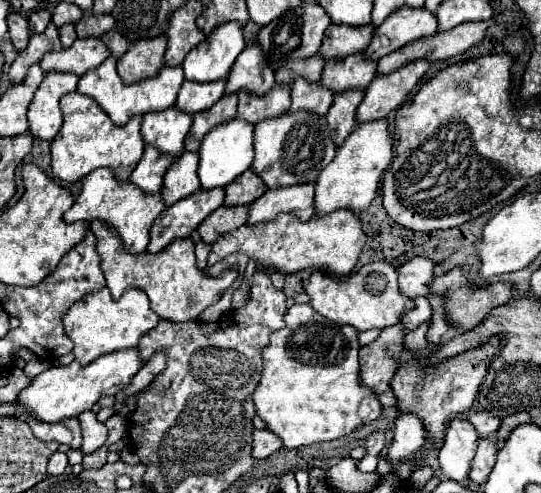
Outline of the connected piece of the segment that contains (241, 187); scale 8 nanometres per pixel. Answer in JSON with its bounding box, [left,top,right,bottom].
[223,170,265,208]

